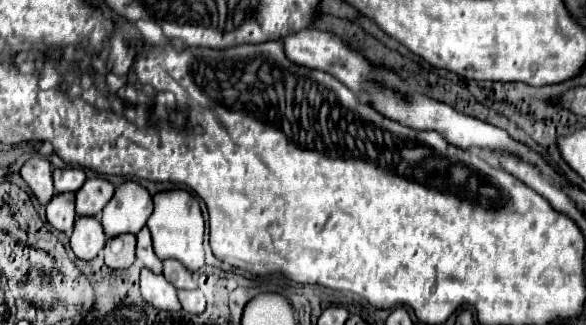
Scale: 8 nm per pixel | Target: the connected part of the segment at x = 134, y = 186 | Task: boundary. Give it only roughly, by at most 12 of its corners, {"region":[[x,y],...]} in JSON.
{"region":[[135,181],[117,187],[101,211],[109,239],[133,233],[153,213]]}

